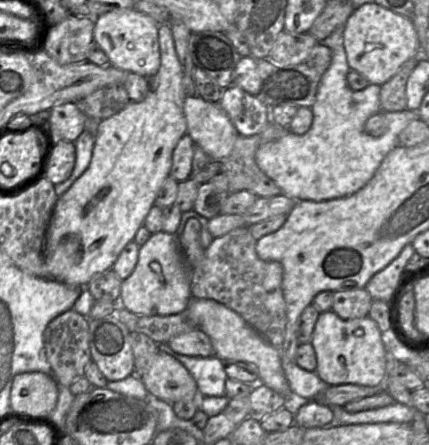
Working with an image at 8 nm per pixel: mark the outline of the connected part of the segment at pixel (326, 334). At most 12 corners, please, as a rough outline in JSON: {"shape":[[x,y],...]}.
{"shape":[[321,312],[310,343],[330,386],[386,379],[383,334],[369,316]]}

